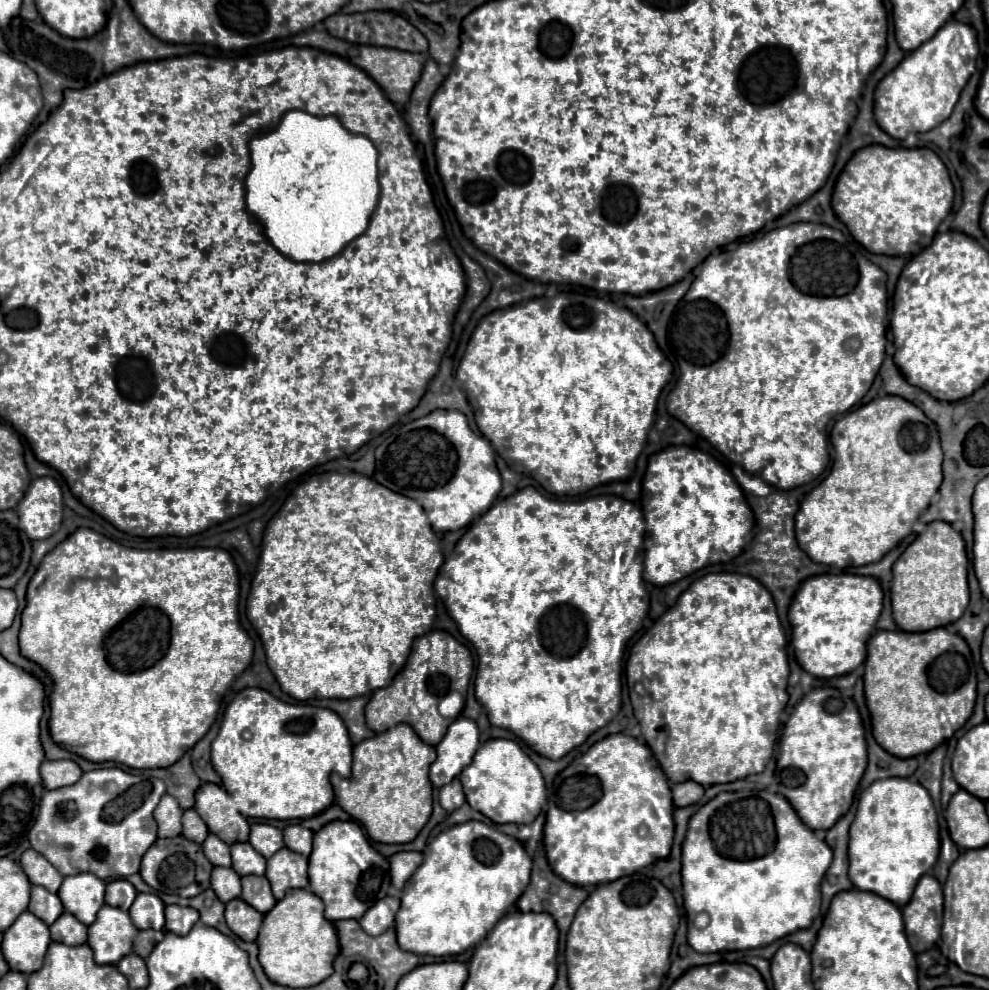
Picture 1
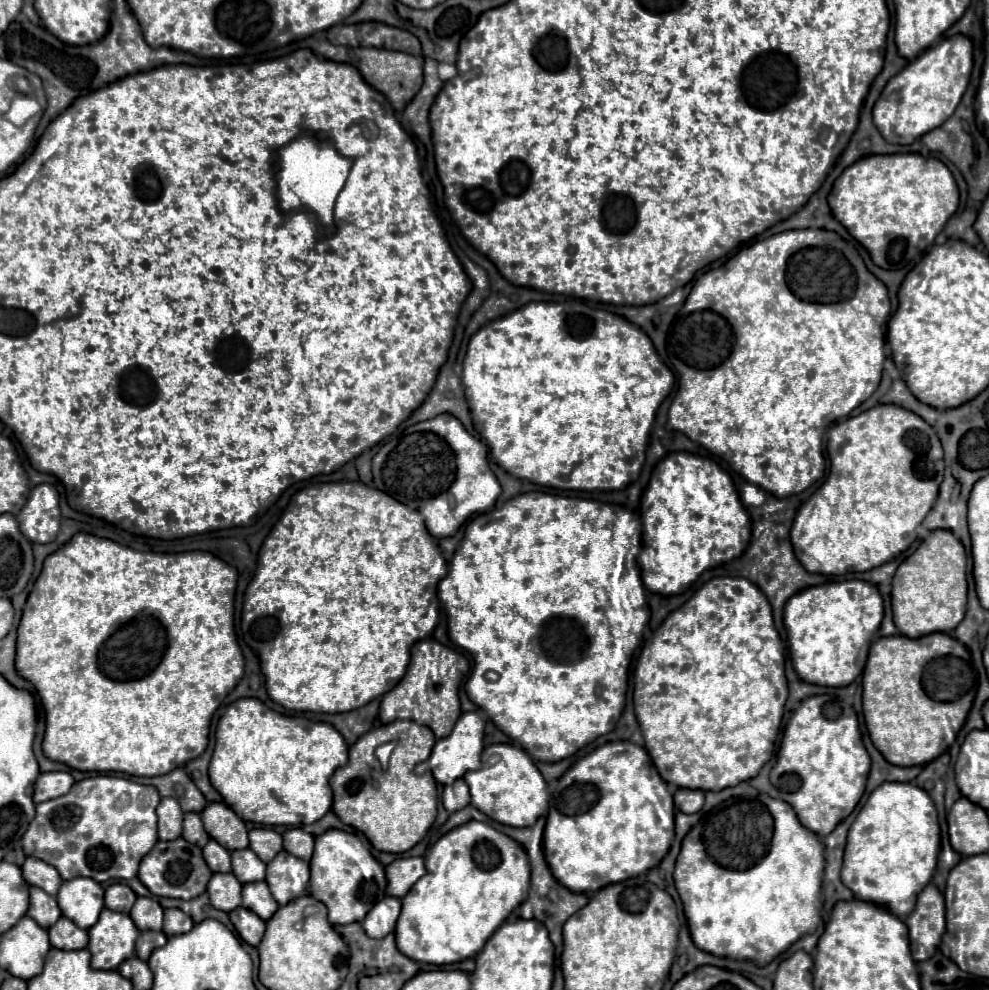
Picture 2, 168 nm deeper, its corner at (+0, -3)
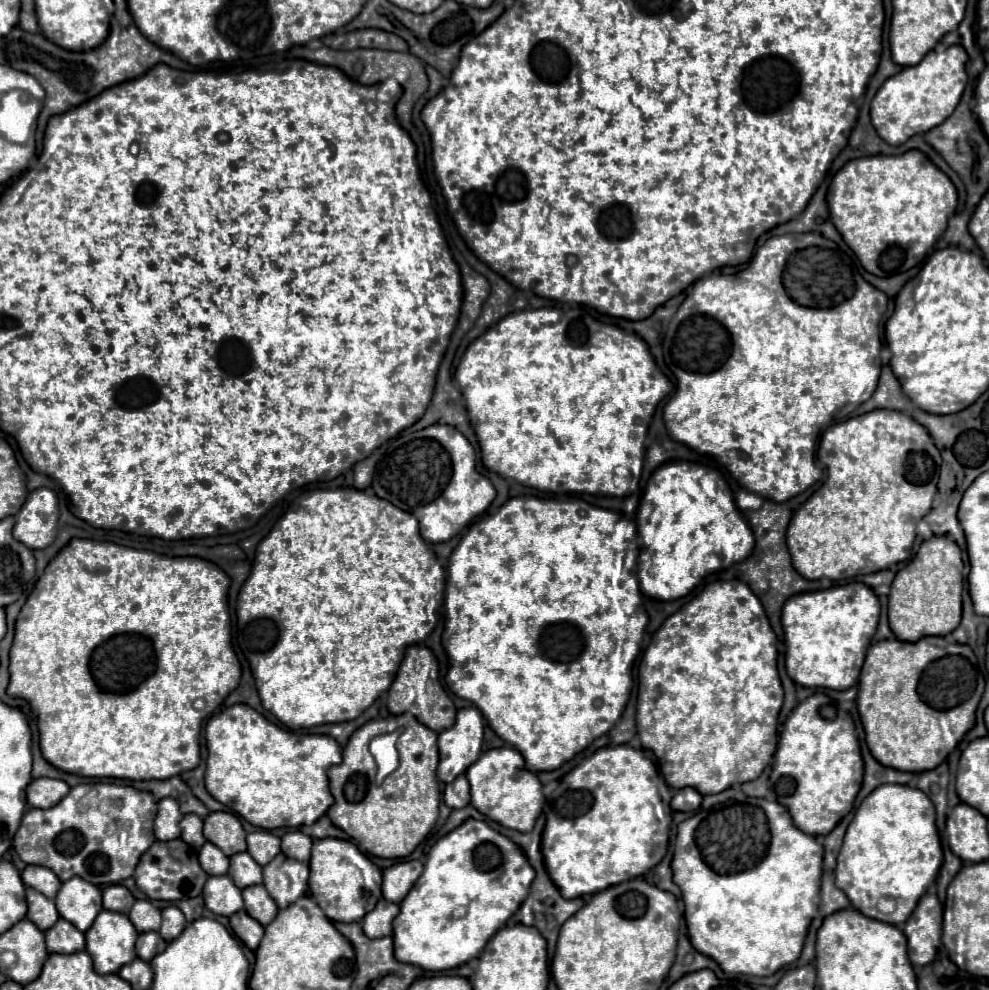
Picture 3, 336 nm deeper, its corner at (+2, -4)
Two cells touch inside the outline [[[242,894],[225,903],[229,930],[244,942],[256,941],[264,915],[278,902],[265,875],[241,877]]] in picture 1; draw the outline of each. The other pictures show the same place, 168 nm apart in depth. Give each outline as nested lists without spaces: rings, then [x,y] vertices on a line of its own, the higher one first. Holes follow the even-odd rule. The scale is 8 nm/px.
[[[246,875],[241,877],[241,899],[253,906],[260,914],[267,914],[278,902],[265,875]]]
[[[235,898],[225,903],[224,917],[227,927],[235,936],[244,942],[253,942],[258,936],[264,914],[241,898]]]

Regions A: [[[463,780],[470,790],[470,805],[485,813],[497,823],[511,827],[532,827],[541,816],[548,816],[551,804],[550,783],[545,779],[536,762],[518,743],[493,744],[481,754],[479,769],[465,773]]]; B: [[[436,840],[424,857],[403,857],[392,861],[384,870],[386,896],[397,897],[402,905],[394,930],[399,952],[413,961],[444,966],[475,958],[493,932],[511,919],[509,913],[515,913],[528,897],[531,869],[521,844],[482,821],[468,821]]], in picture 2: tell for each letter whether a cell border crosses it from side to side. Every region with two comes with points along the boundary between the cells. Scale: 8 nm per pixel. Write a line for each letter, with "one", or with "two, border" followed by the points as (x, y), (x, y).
A: one
B: two, border (424, 857), (425, 871), (400, 900)

